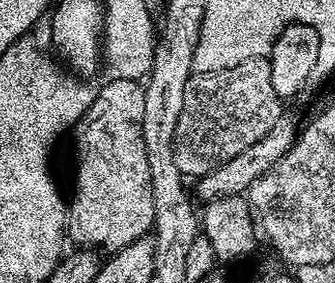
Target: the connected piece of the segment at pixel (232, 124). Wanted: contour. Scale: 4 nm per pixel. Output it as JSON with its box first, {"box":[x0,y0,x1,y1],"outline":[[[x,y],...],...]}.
{"box":[172,57,282,179],"outline":[[[255,57],[222,71],[193,72],[186,83],[183,107],[172,142],[174,163],[181,174],[192,179],[208,174],[222,163],[234,159],[234,155],[242,155],[246,147],[258,143],[258,139],[262,139],[262,135],[274,127],[276,120],[282,116],[282,98],[274,91],[274,83],[270,83],[271,66],[269,58]]]}

